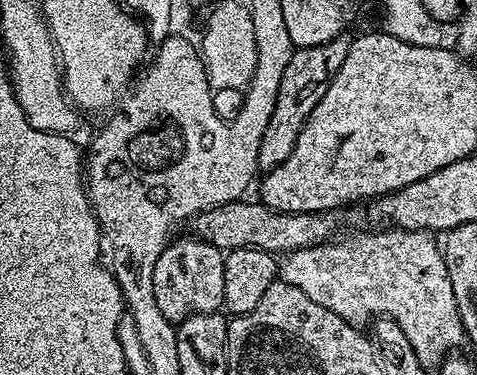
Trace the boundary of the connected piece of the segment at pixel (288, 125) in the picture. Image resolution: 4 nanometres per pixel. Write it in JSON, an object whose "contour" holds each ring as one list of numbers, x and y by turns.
{"contour":[[341,37,326,45,314,47,298,47,293,50,290,65,286,65,286,73,282,73,282,85,278,85,278,101,274,101,274,113,270,113,270,125,266,125,266,133,262,135,262,145,258,147,258,168,267,173,273,167,282,165,290,153,294,153,294,145,298,135,302,133,304,123,314,113,314,105,322,101,322,92,328,82,342,69,342,61,346,61,349,40]]}

